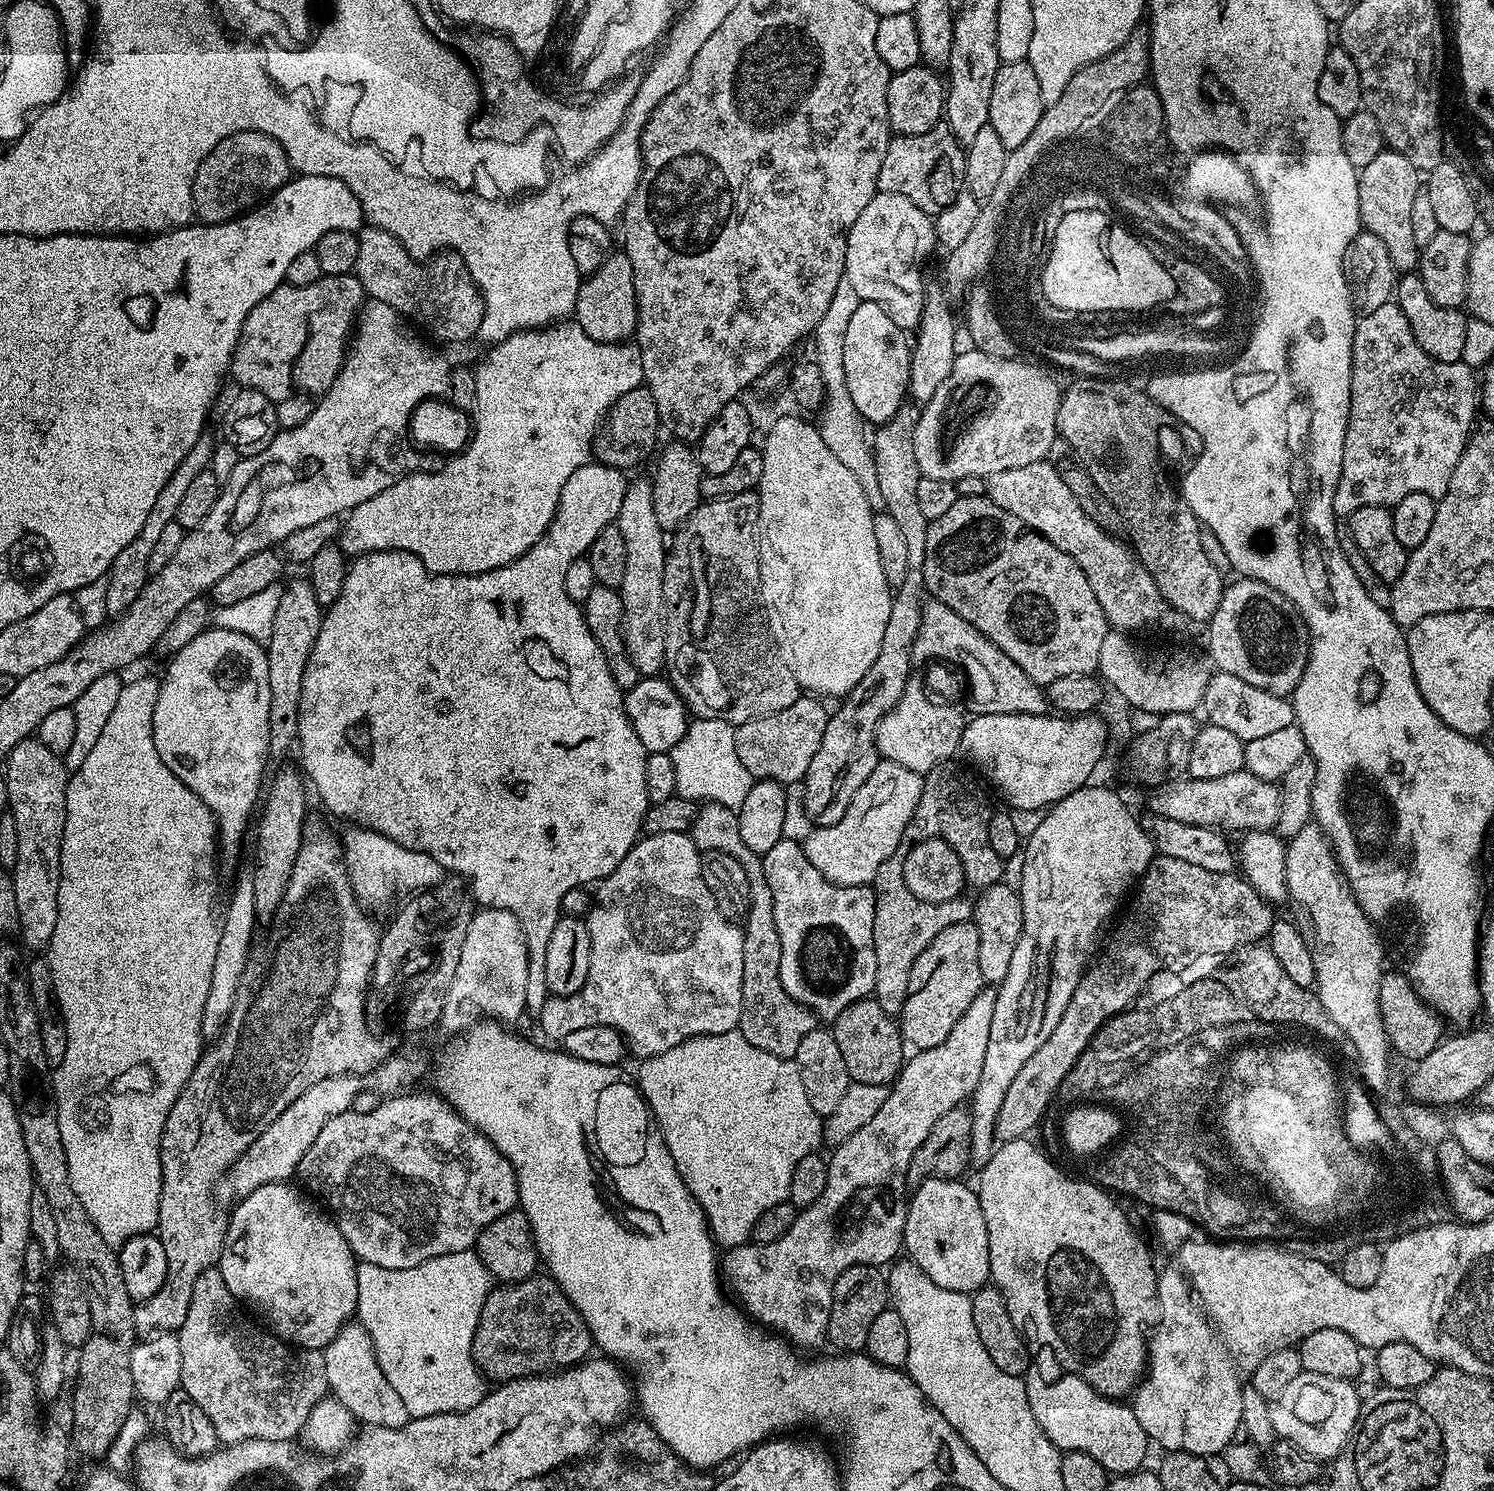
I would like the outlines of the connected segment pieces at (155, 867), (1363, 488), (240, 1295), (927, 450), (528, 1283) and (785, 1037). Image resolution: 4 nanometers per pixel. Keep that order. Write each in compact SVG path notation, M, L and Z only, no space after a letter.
M140 676L137 680L128 680L127 683L123 685L114 710L111 711L110 718L107 719L106 726L103 727L102 734L98 737L98 742L95 743L90 754L87 755L87 759L83 761L83 765L69 775L68 785L66 786L66 822L64 823L64 833L62 834L62 842L60 843L58 926L54 926L54 938L50 938L50 942L46 949L46 959L50 966L50 970L52 971L52 977L54 978L56 1003L60 1009L60 1016L64 1019L64 1025L66 1026L66 1058L62 1058L62 1062L55 1065L50 1079L52 1082L52 1095L56 1102L58 1130L62 1134L62 1146L66 1150L66 1162L68 1163L68 1169L70 1170L70 1186L74 1186L74 1194L78 1194L78 1199L82 1201L82 1206L86 1206L86 1214L90 1214L94 1226L98 1226L98 1234L102 1234L104 1241L106 1241L110 1247L117 1250L119 1250L119 1248L130 1238L151 1233L160 1223L160 1195L162 1194L160 1139L162 1138L162 1130L166 1126L166 1118L170 1114L170 1106L174 1106L178 1094L182 1094L182 1090L186 1086L190 1074L196 1068L196 1064L200 1061L202 1055L202 1047L200 1048L200 1044L202 1045L202 1037L200 1034L200 1031L202 1030L202 1010L206 1006L208 983L210 982L210 974L214 970L214 954L218 951L218 938L220 937L221 917L218 915L218 908L216 912L215 860L218 860L216 817L212 815L212 811L206 806L206 802L202 802L202 798L198 798L198 794L191 792L190 789L168 769L166 762L162 762L162 758L158 758L158 750L154 746L154 734L152 733L152 715L154 714L154 706L156 705L156 699L158 698L159 693L160 680L157 679L157 677Z
M1389 302L1378 306L1378 310L1363 313L1357 319L1352 343L1352 373L1350 374L1350 414L1346 426L1346 438L1342 446L1342 466L1338 486L1332 492L1332 511L1337 517L1347 518L1354 510L1362 510L1362 506L1382 506L1388 508L1402 502L1406 494L1430 494L1440 500L1446 494L1446 486L1450 486L1450 474L1454 474L1454 466L1458 466L1458 458L1467 444L1470 433L1473 431L1472 419L1478 416L1478 376L1472 373L1468 362L1447 364L1438 362L1418 346L1414 334L1410 330L1410 322L1406 322L1406 314L1395 304Z
M288 1182L258 1186L258 1190L254 1190L237 1203L240 1205L233 1212L230 1212L228 1216L228 1233L224 1235L224 1249L220 1255L218 1267L222 1278L226 1281L226 1287L230 1289L230 1294L234 1294L234 1298L245 1309L251 1310L253 1308L265 1320L263 1323L266 1325L267 1331L271 1332L272 1335L284 1341L285 1344L295 1346L300 1350L306 1348L322 1350L344 1329L344 1325L356 1316L356 1303L358 1302L358 1274L356 1273L356 1266L358 1261L356 1255L350 1250L350 1242L346 1242L346 1238L342 1238L342 1230L338 1230L338 1226L331 1215L325 1214L323 1211L320 1213L311 1204L313 1201L299 1187L296 1187L296 1189L291 1188L292 1186Z
M975 350L957 355L954 370L950 370L946 382L942 382L934 398L919 409L920 417L914 430L914 458L918 458L921 477L953 482L966 478L966 474L989 477L1002 470L1030 466L1030 462L1047 457L1050 446L1058 439L1056 419L1062 388L1046 369L1027 364L1025 360L1003 360Z
M537 1274L522 1282L493 1287L478 1318L472 1361L489 1381L503 1382L571 1368L593 1348L592 1335L576 1307L551 1276Z
M704 802L699 805L696 813L696 821L692 823L690 835L696 847L704 852L721 852L730 854L741 864L742 870L746 870L746 878L750 882L750 902L748 903L748 915L742 931L742 1006L740 1007L740 1023L738 1030L750 1042L750 1046L758 1046L758 1050L766 1050L766 1054L775 1056L795 1057L798 1050L798 1042L810 1034L818 1026L817 1017L806 1006L802 1006L782 986L780 977L780 943L778 942L778 926L774 926L774 898L770 894L770 882L766 882L766 870L761 853L750 850L746 842L742 842L742 830L738 830L739 815L733 809Z

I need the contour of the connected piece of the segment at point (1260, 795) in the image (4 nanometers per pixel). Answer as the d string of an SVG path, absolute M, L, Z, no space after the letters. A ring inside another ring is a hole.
M1246 770L1225 774L1222 778L1177 778L1157 783L1148 796L1147 811L1153 816L1174 818L1194 826L1217 830L1240 828L1244 832L1273 829L1279 816L1281 789L1271 780L1254 778Z

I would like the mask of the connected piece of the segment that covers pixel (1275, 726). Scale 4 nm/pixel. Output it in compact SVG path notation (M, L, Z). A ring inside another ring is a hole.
M1219 670L1213 671L1204 685L1204 702L1202 712L1213 724L1230 730L1245 742L1254 738L1262 738L1283 730L1286 726L1296 723L1296 715L1292 709L1292 701L1287 696L1270 694L1266 690L1258 690L1258 686L1250 686L1250 682L1242 682L1242 678L1234 678L1234 674L1226 674Z

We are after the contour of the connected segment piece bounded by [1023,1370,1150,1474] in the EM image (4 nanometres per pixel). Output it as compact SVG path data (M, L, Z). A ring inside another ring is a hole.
M1032 1370L1023 1377L1023 1382L1026 1398L1030 1398L1030 1410L1034 1410L1042 1434L1061 1453L1090 1454L1110 1474L1127 1474L1143 1465L1140 1463L1148 1456L1150 1441L1127 1403L1098 1394L1081 1376L1060 1374L1057 1380L1043 1380Z

